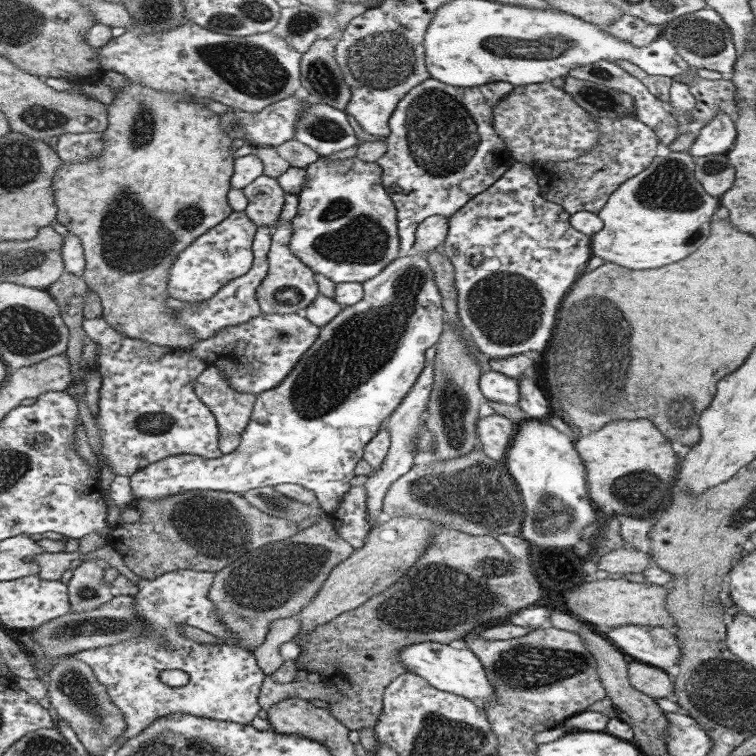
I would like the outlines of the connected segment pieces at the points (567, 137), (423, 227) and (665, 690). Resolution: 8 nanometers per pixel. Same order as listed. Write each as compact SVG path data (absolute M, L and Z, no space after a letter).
M550 81L515 86L506 96L506 100L500 100L494 107L494 133L504 141L506 151L511 154L515 163L530 166L536 163L544 165L548 162L554 164L570 162L592 151L598 141L598 130L594 120L598 119L588 114L582 105L576 104L568 91L553 86Z
M434 215L425 218L416 229L414 251L422 257L444 243L448 234L448 216Z
M629 659L627 664L630 684L652 698L673 694L674 682L664 669Z

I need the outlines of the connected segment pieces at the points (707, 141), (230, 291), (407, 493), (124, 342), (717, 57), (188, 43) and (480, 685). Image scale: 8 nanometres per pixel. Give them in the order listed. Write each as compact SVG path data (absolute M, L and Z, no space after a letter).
M716 113L699 133L688 151L695 159L709 154L726 154L734 146L737 136L735 122L725 113Z
M258 226L252 246L253 263L249 271L244 276L225 284L212 298L203 301L199 306L175 309L174 314L177 316L177 323L186 327L188 332L192 331L199 339L206 340L223 328L245 323L260 315L262 312L257 301L256 291L269 269L267 254L274 232L274 226Z
M482 449L473 450L448 462L431 462L427 466L414 464L404 476L390 485L383 498L383 511L391 518L400 516L429 518L441 522L450 529L472 536L490 535L495 539L500 534L514 535L522 528L524 508L519 488L507 471L504 460L490 459Z
M86 317L83 328L99 349L96 369L102 375L99 390L99 420L97 429L102 439L102 454L106 464L118 476L134 474L149 464L164 460L168 456L198 455L205 459L223 455L219 447L219 428L212 411L198 398L194 383L208 366L190 351L183 348L162 346L125 337L112 328L103 317Z
M705 7L671 20L662 27L660 36L668 40L691 67L716 70L727 77L733 72L738 55L733 43L733 34L712 8Z
M187 21L176 28L159 33L136 34L127 30L121 36L112 37L99 48L99 61L101 72L118 72L133 82L139 82L156 91L211 98L212 101L250 114L258 114L266 106L292 96L301 86L301 54L282 37L277 37L273 31L250 36L227 35L212 32Z
M422 642L402 648L400 661L412 673L424 677L434 688L457 694L482 707L485 702L495 701L495 690L486 676L480 660L469 649L455 650L438 642Z

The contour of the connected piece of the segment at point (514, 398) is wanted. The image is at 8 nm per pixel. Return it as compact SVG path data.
M488 369L481 373L480 390L487 400L502 402L502 404L515 404L520 398L520 385L514 377L508 377L501 372Z

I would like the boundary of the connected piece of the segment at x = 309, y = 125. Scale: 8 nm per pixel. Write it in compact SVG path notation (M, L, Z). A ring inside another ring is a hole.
M315 101L308 105L296 124L294 139L315 150L320 157L327 157L358 144L348 116L328 104Z

